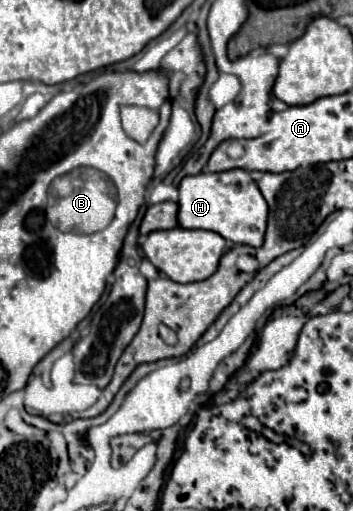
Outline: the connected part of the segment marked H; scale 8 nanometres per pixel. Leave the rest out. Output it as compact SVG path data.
M230 169L222 173L198 173L184 177L180 183L180 201L178 201L178 223L184 229L208 229L220 233L226 241L242 243L250 247L262 247L266 221L268 221L268 203L262 197L258 185L244 169Z

